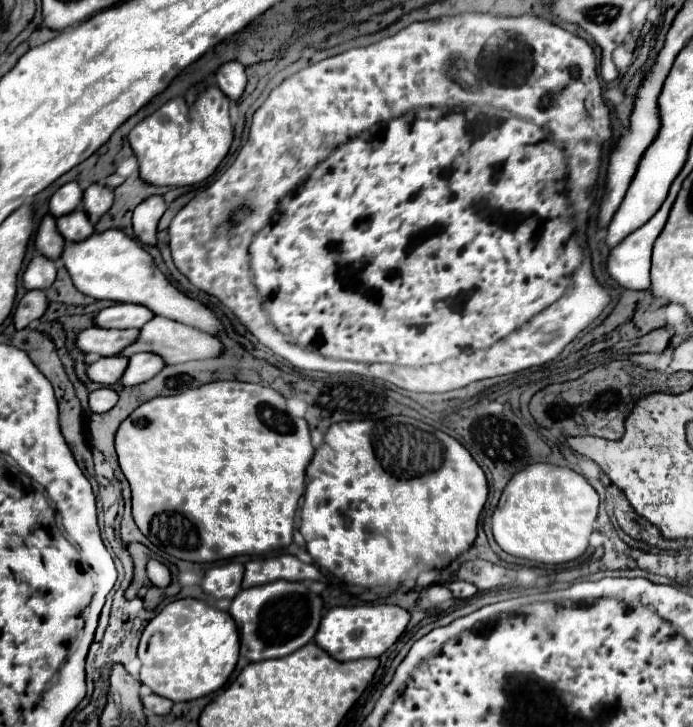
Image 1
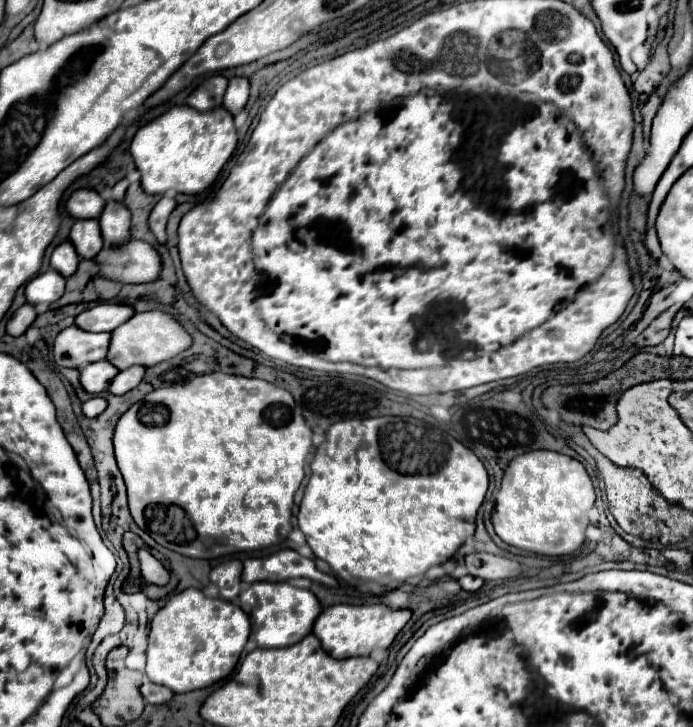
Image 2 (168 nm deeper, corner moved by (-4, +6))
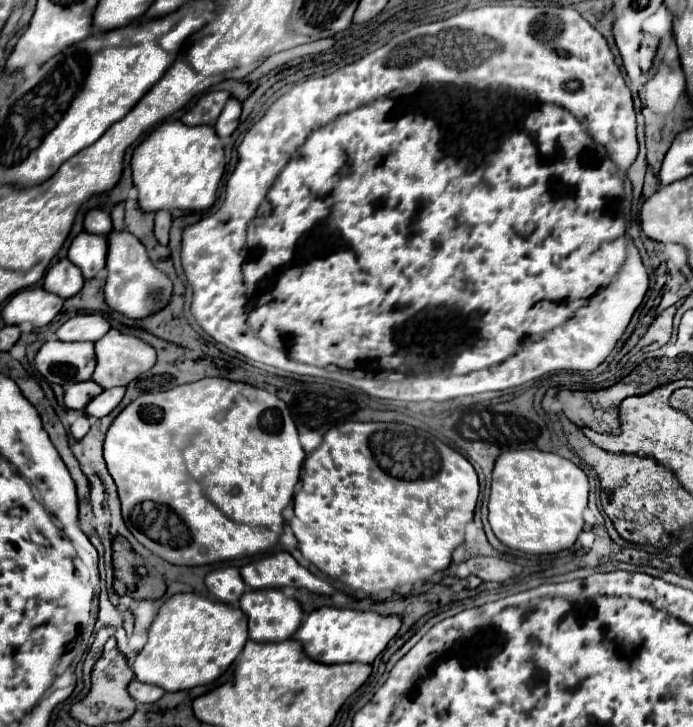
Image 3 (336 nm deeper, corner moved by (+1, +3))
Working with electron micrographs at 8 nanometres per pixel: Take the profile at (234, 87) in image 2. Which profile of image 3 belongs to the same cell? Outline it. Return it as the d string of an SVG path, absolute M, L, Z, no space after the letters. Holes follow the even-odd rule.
M230 96L226 106L224 106L224 110L222 110L222 114L218 116L218 122L216 122L218 136L228 138L236 130L238 120L240 120L240 112L242 112L242 102L238 98Z

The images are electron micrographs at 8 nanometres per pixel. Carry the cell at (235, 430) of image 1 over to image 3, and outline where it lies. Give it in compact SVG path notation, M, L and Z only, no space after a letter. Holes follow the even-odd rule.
M202 378L166 392L138 396L116 416L104 442L104 460L118 486L128 530L150 552L178 566L202 566L268 552L282 534L282 510L292 500L304 458L288 406L266 390L226 378Z

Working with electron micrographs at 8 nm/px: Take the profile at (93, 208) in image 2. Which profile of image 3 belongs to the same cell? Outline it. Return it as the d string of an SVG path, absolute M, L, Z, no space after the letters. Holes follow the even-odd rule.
M92 208L86 212L84 216L84 228L92 234L100 234L100 236L106 236L106 232L110 232L112 228L112 220L110 220L110 214L100 210L100 208Z

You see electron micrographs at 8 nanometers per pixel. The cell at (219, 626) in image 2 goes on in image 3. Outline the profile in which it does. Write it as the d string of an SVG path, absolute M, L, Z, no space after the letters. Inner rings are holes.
M194 592L170 596L158 610L148 642L138 654L132 670L140 682L156 684L166 692L206 686L218 680L236 660L248 640L248 620L240 608L214 602Z

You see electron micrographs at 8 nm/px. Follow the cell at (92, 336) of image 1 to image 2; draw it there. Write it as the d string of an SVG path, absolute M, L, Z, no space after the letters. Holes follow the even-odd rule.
M71 325L63 329L53 343L53 361L61 369L81 369L83 365L105 359L109 333L87 333Z

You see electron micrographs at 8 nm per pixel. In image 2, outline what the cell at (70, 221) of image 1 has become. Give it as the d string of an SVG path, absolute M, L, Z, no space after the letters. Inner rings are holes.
M75 221L69 235L75 251L81 259L93 259L103 249L103 237L99 231L99 221Z

